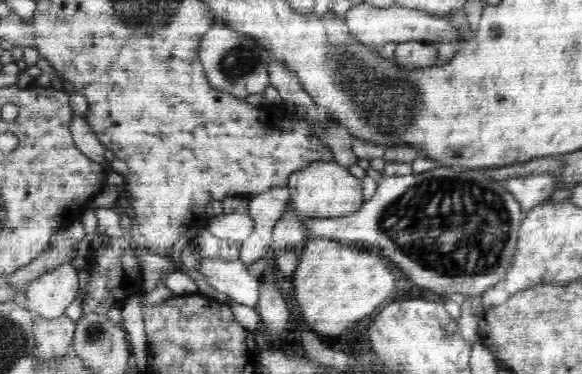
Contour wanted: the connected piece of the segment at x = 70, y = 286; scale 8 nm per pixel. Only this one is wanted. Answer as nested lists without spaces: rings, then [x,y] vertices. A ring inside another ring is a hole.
[[[64,262],[32,280],[25,292],[25,309],[48,320],[62,317],[81,288],[78,273],[78,268],[74,268],[70,262]]]

